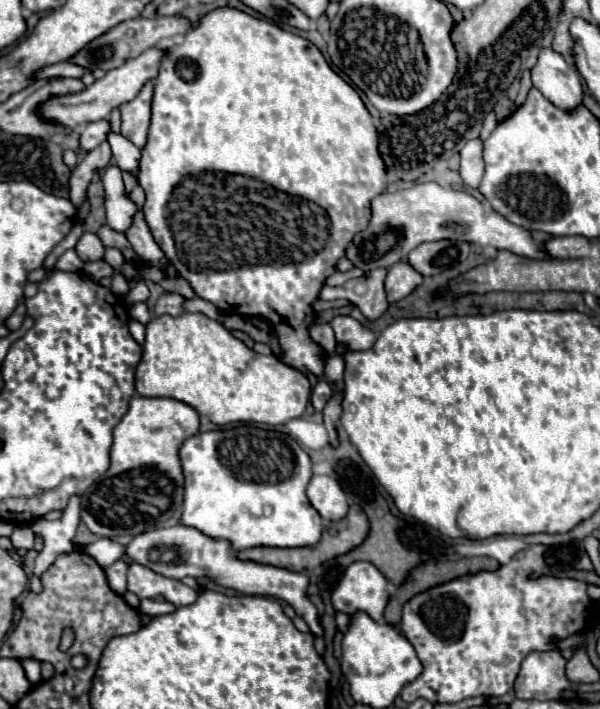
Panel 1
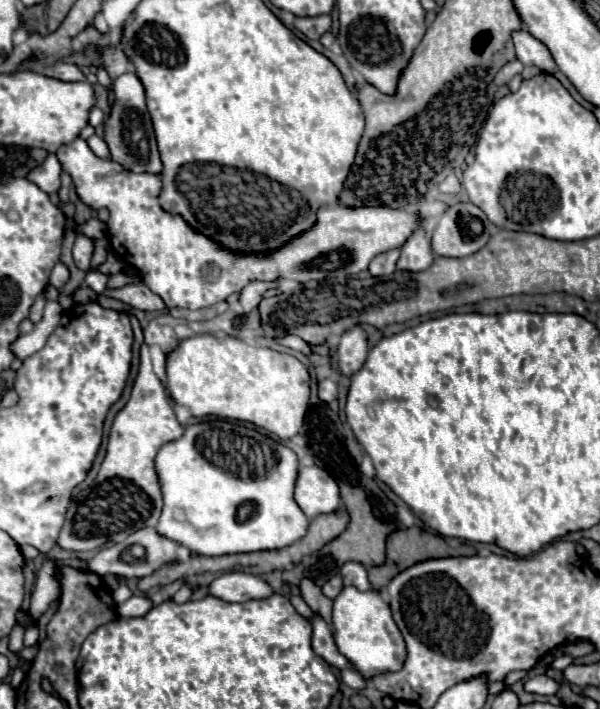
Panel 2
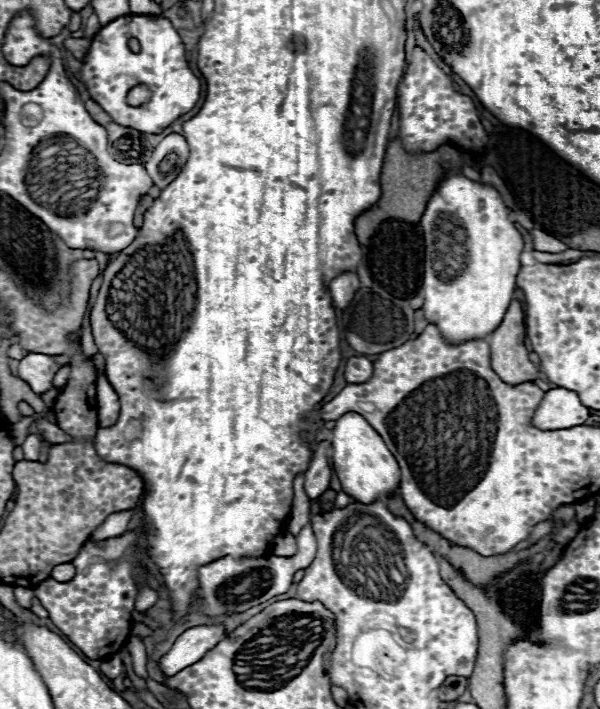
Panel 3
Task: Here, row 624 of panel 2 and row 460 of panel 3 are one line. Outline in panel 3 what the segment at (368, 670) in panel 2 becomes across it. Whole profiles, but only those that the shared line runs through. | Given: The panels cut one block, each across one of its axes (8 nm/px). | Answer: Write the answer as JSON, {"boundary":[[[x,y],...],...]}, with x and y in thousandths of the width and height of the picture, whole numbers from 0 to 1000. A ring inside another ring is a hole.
{"boundary":[[[573,584],[560,592],[560,604],[553,606],[553,652],[570,680],[570,691],[593,708],[620,711],[630,702],[647,702],[663,691],[667,657],[633,612],[627,612],[627,606],[620,606],[600,584]]]}

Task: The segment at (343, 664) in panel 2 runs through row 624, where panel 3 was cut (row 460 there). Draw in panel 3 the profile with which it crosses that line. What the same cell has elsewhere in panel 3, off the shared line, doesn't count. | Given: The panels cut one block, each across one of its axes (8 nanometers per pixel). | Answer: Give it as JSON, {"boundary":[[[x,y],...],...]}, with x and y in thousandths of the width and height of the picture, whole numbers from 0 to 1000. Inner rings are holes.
{"boundary":[[[533,623],[517,660],[507,669],[507,688],[517,702],[533,702],[550,688],[550,657],[547,657],[550,623]]]}

